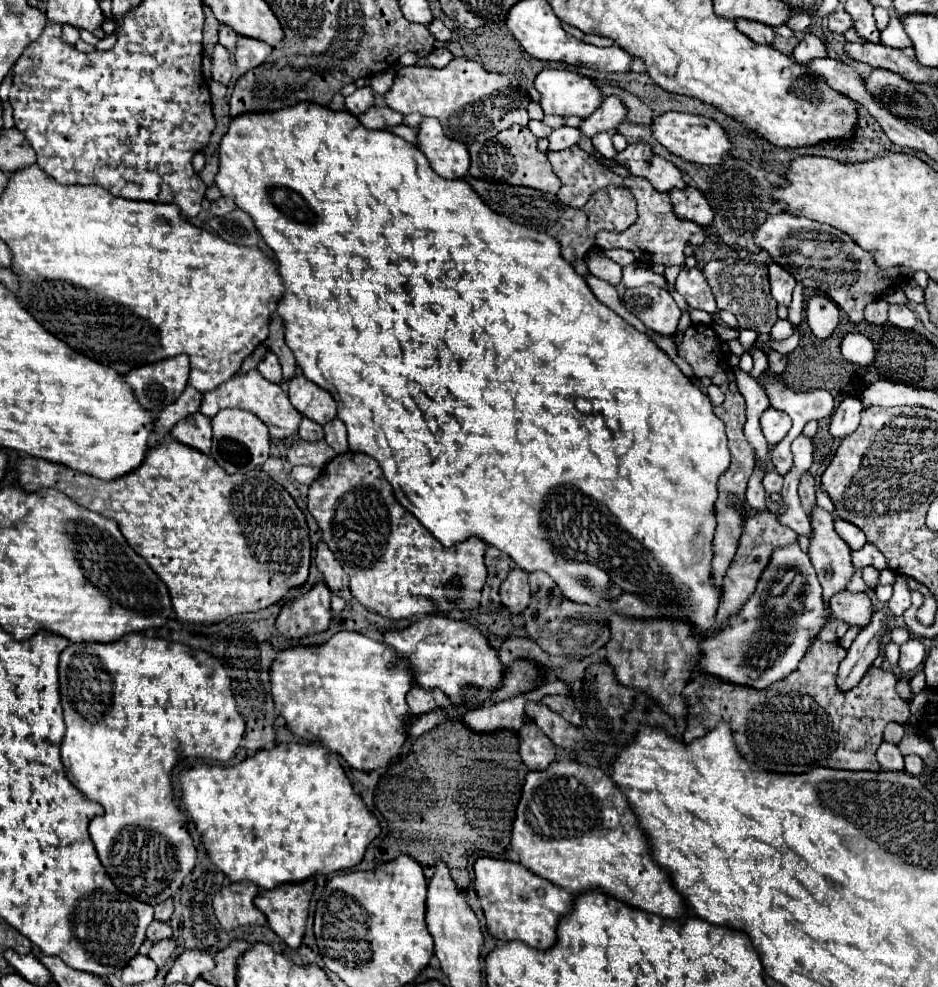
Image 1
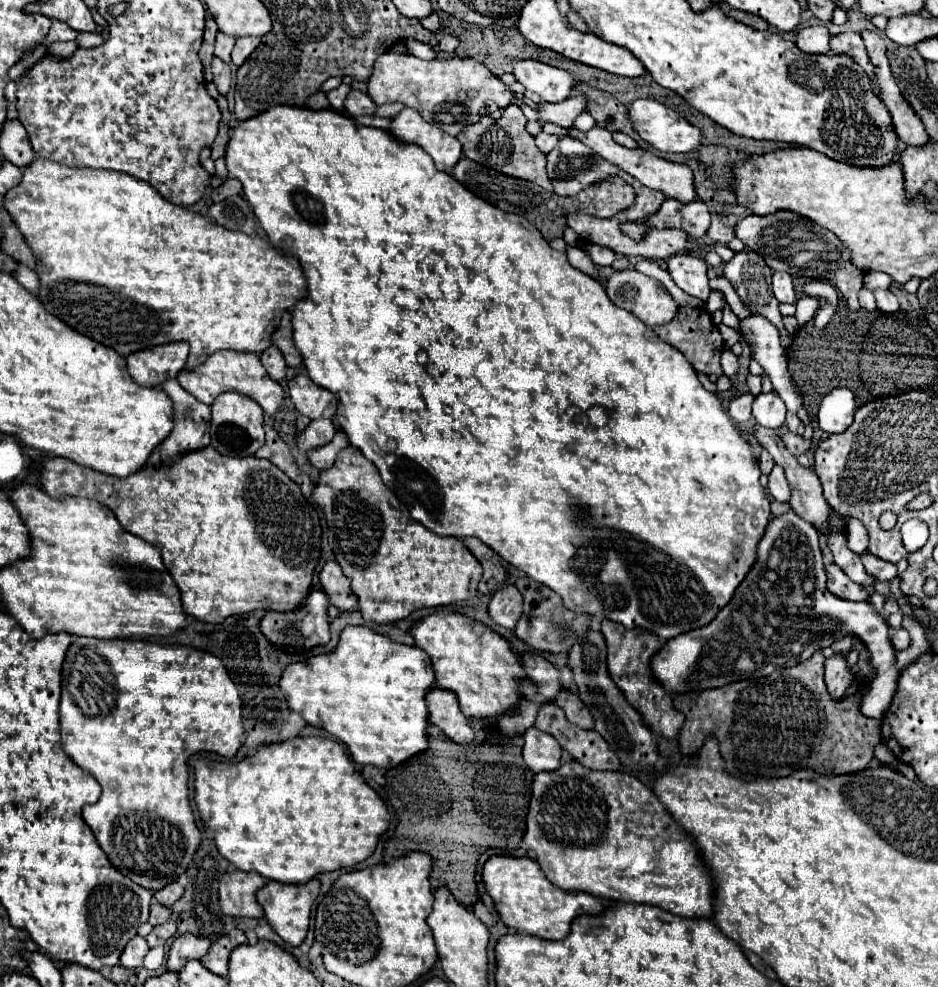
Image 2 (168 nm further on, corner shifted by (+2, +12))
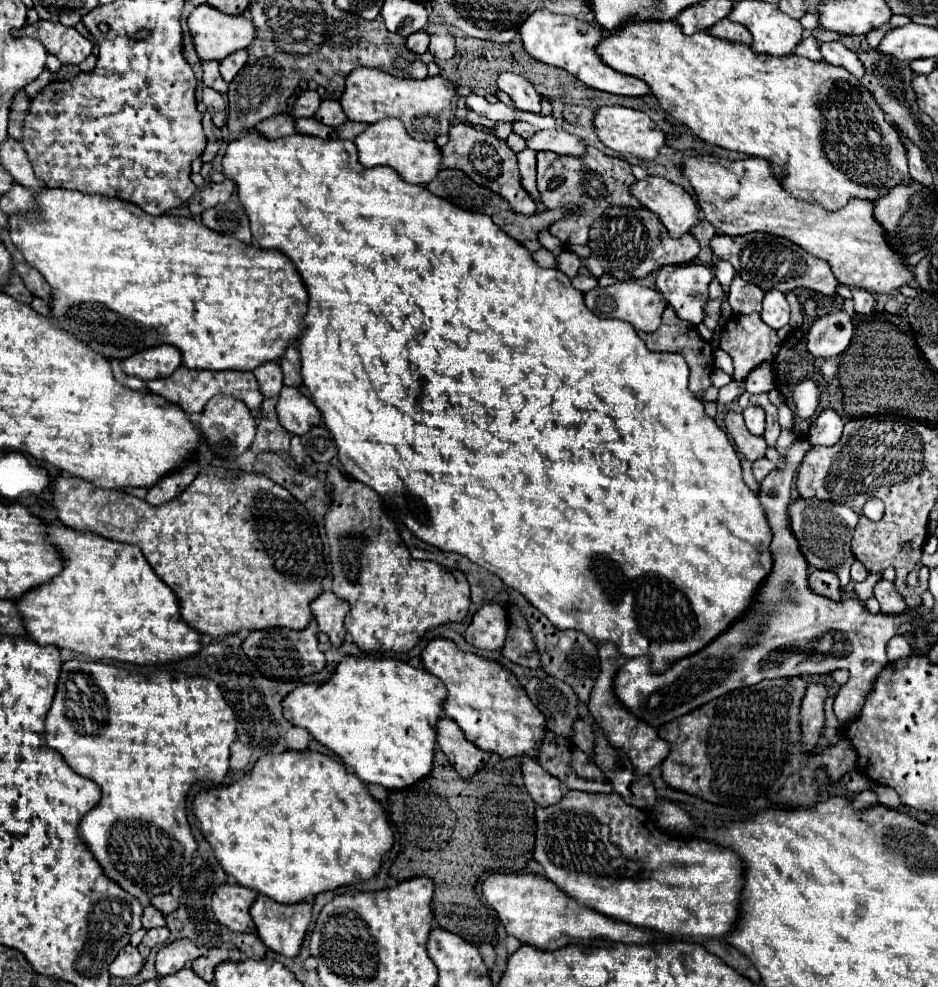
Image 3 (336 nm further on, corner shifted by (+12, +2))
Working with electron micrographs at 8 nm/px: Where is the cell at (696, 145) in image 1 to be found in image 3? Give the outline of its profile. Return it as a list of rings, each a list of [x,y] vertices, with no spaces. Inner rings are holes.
[[[601,106],[593,114],[593,126],[603,142],[603,146],[611,148],[619,154],[635,154],[639,158],[655,158],[659,154],[659,148],[665,146],[665,134],[653,124],[653,120],[639,110],[623,108],[623,106]]]

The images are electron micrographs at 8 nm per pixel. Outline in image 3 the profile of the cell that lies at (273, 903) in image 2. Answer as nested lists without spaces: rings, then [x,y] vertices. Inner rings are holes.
[[[257,896],[257,900],[251,906],[251,916],[257,926],[257,934],[263,940],[267,948],[271,948],[277,954],[283,954],[287,958],[295,958],[301,952],[301,944],[305,938],[305,932],[311,922],[311,912],[313,906],[309,902],[301,904],[279,904],[267,896]]]

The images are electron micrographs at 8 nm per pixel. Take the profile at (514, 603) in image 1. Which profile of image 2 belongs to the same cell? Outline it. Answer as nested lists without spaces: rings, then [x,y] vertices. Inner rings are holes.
[[[505,584],[493,594],[489,602],[489,614],[497,624],[509,630],[515,628],[517,620],[523,614],[523,596],[515,584]]]

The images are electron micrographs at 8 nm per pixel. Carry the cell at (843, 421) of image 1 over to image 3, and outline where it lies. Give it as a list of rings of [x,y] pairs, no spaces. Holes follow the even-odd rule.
[[[823,410],[817,420],[811,424],[809,428],[809,442],[815,446],[833,446],[835,442],[839,442],[843,432],[843,420],[837,412],[833,410]]]

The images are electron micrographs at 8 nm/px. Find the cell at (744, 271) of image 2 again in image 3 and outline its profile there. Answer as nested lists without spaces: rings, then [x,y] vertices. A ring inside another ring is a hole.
[[[739,276],[733,278],[729,292],[729,306],[733,308],[735,314],[759,312],[761,300],[763,300],[763,290],[759,286],[753,286],[751,282],[745,282]]]

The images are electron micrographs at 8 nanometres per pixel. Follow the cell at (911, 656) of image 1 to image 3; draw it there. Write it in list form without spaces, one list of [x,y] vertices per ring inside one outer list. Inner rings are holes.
[[[893,636],[887,644],[887,658],[893,662],[893,658],[903,658],[911,654],[911,646],[903,636]]]

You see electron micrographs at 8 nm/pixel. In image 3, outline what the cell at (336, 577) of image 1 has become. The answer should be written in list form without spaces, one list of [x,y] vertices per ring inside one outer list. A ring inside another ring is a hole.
[[[323,592],[317,600],[311,602],[311,610],[317,620],[319,630],[329,636],[329,642],[335,648],[339,648],[347,636],[345,626],[343,626],[343,618],[349,610],[349,604],[341,598],[337,598],[333,592]]]

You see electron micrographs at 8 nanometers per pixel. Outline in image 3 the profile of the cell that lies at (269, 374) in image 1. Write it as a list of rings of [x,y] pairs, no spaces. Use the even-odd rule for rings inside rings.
[[[277,362],[261,364],[257,370],[253,370],[253,374],[255,374],[255,378],[259,382],[259,390],[265,398],[279,396],[281,388],[283,388],[283,372]]]

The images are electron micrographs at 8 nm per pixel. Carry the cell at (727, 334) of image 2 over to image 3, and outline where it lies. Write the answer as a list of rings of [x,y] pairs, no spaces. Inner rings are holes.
[[[757,312],[745,316],[735,314],[735,318],[729,318],[725,328],[721,328],[721,350],[733,358],[733,378],[743,382],[755,366],[775,358],[779,338],[775,330],[769,330],[769,326],[761,322]]]

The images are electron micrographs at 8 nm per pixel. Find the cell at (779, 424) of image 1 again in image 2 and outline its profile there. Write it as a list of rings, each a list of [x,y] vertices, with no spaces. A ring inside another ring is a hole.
[[[775,392],[769,394],[759,394],[753,402],[753,418],[759,426],[765,428],[781,428],[785,424],[785,416],[787,416],[787,408],[783,404],[783,400],[779,396],[775,396]]]

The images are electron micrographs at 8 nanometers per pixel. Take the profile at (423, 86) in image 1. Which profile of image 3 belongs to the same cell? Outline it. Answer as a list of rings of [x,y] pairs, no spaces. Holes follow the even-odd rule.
[[[355,68],[345,82],[345,90],[339,98],[341,108],[347,120],[373,124],[381,118],[397,118],[403,122],[407,134],[415,140],[435,140],[441,134],[449,132],[451,120],[457,110],[455,86],[441,76],[429,76],[423,80],[401,80],[389,76],[381,70]]]

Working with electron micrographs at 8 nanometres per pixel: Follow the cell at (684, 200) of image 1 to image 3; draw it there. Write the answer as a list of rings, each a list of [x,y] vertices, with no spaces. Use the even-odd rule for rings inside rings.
[[[609,206],[603,216],[591,224],[589,244],[591,256],[583,260],[583,266],[599,280],[603,272],[617,280],[639,280],[647,278],[651,272],[663,266],[679,266],[691,262],[699,254],[697,240],[691,234],[685,238],[673,240],[665,234],[661,220],[647,208],[633,208],[631,212],[625,206]]]

